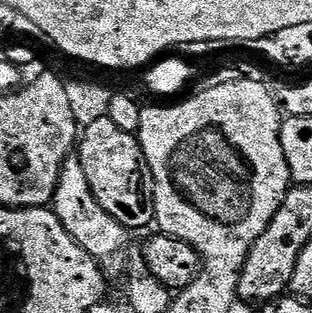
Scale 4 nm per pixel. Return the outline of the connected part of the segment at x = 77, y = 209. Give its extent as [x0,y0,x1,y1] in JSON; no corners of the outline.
[51,154,133,277]

